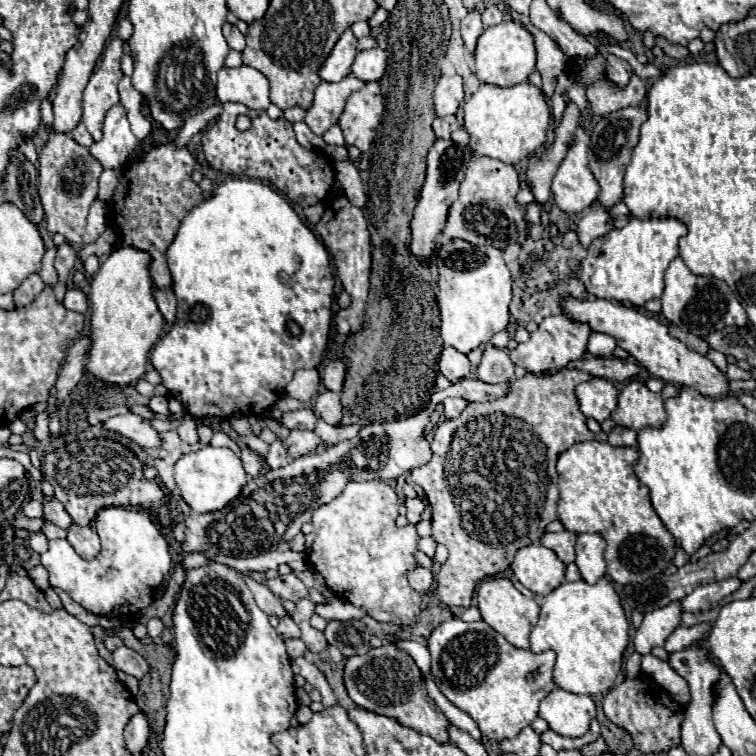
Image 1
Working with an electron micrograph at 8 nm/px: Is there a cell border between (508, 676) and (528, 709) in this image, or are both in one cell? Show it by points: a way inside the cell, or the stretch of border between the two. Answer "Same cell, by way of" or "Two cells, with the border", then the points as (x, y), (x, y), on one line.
Same cell, by way of (521, 689)

